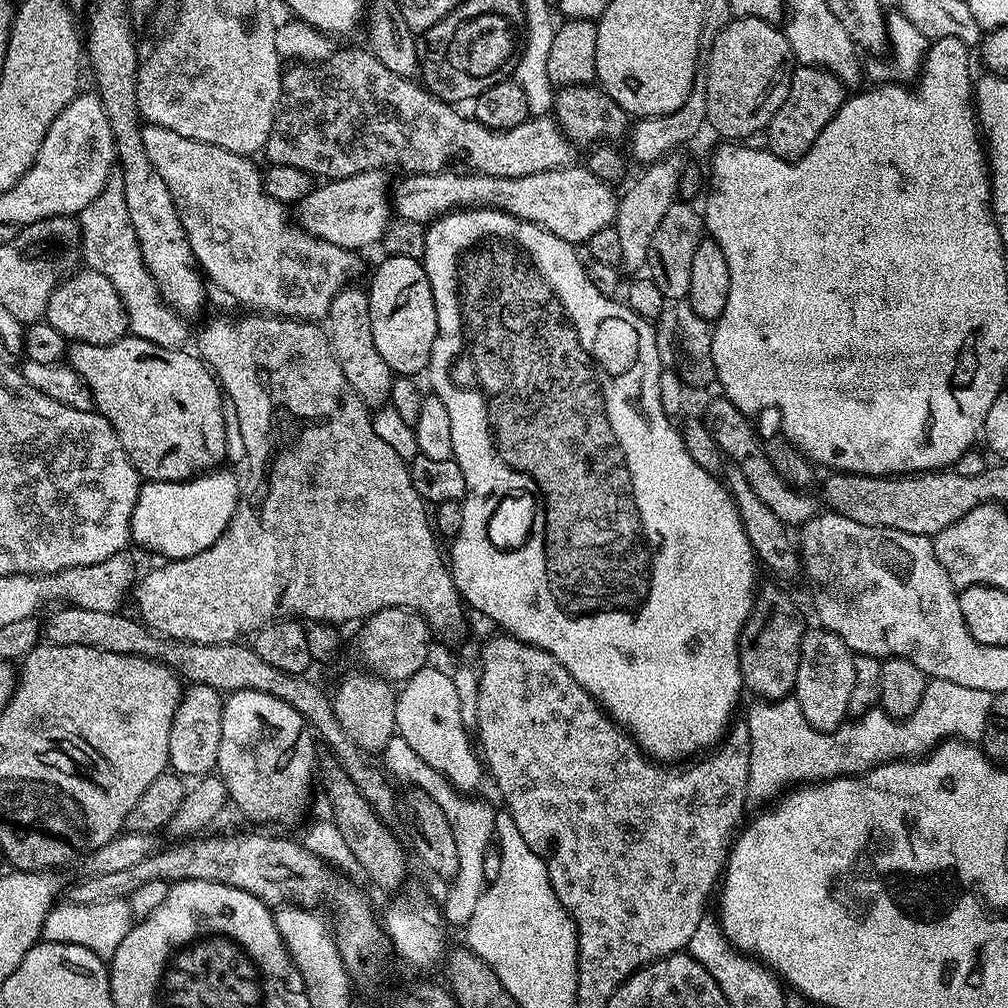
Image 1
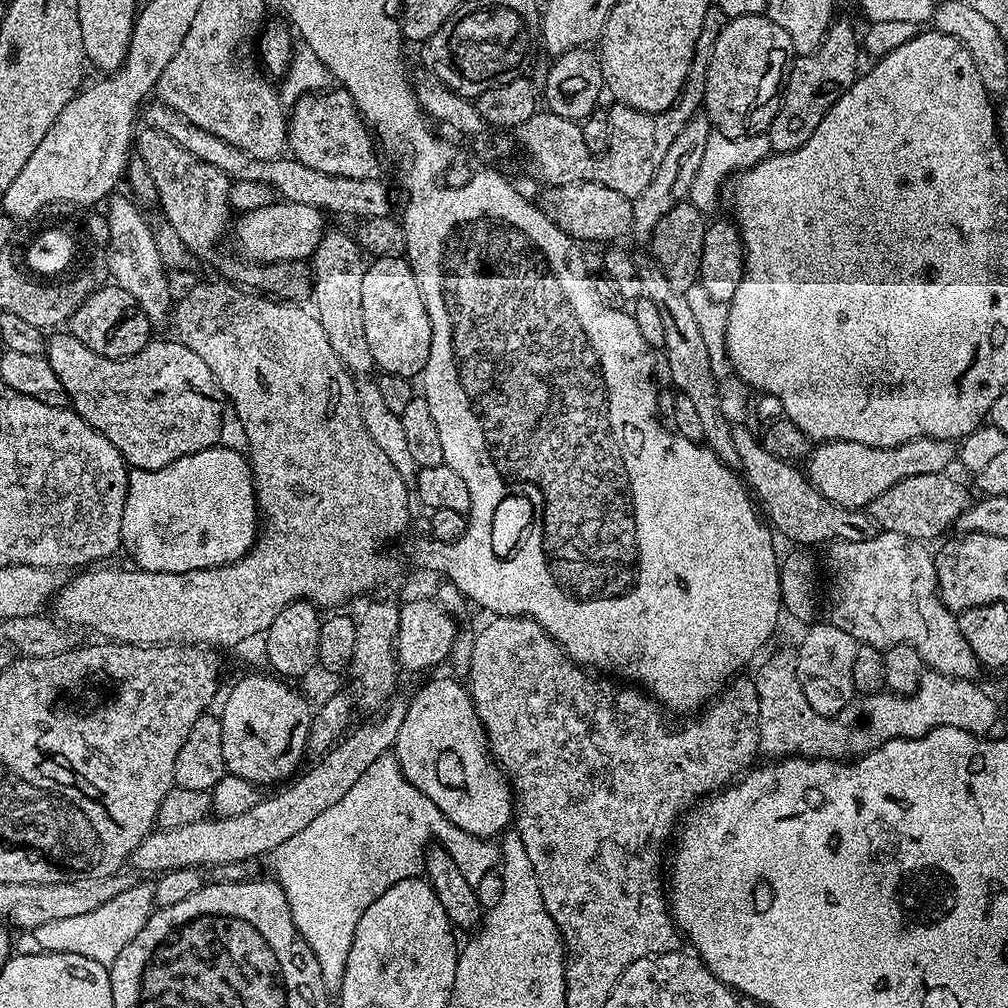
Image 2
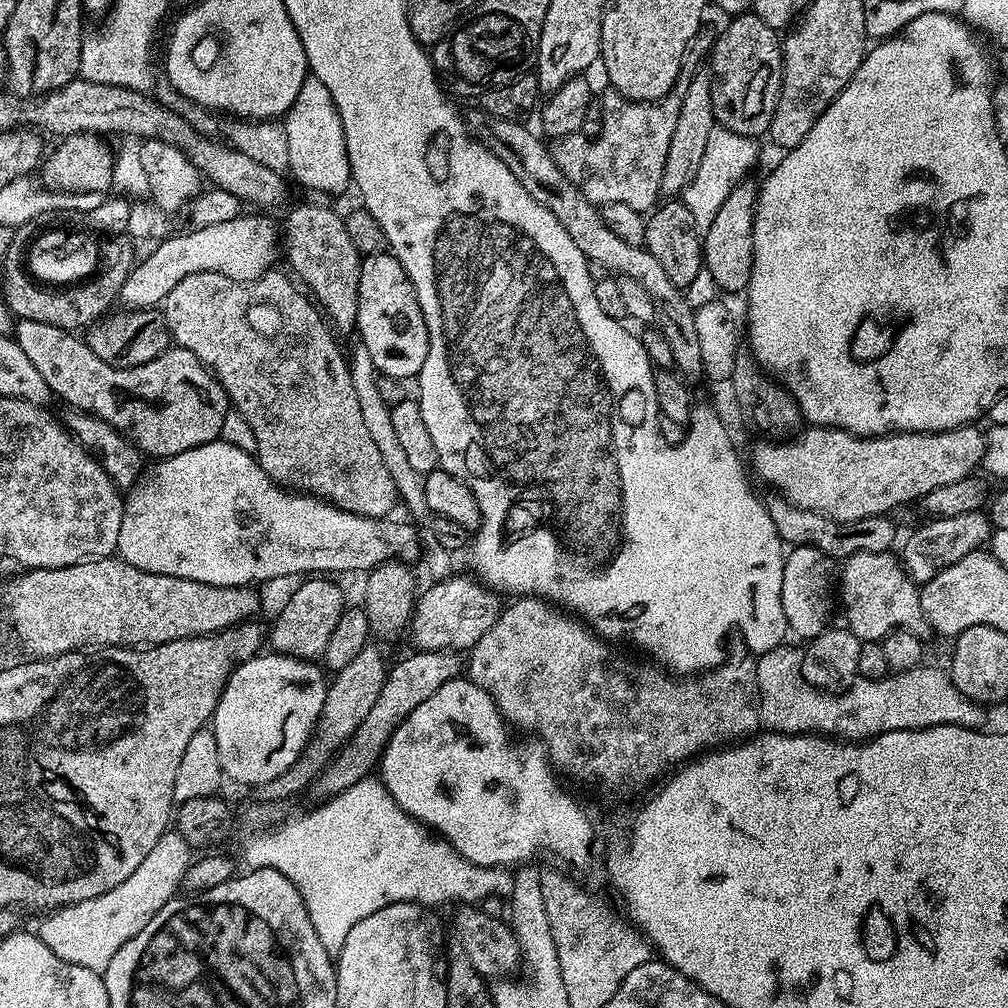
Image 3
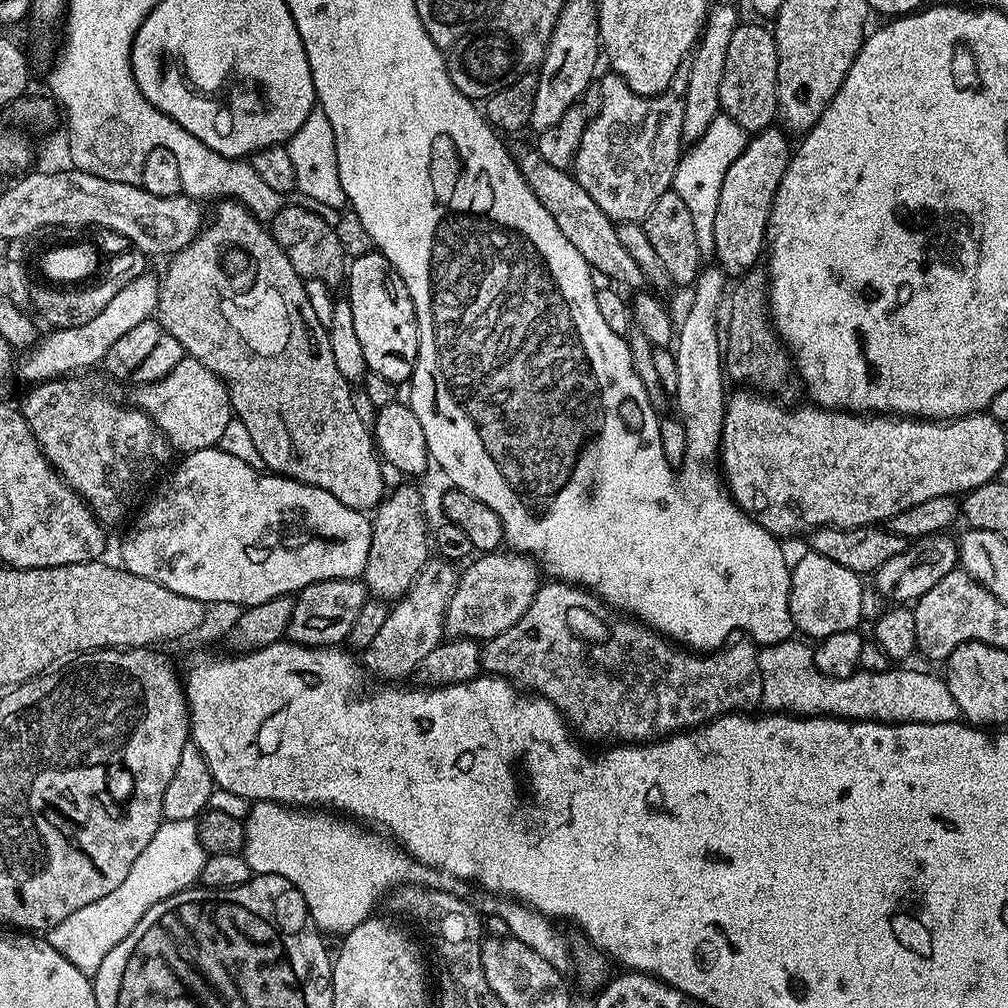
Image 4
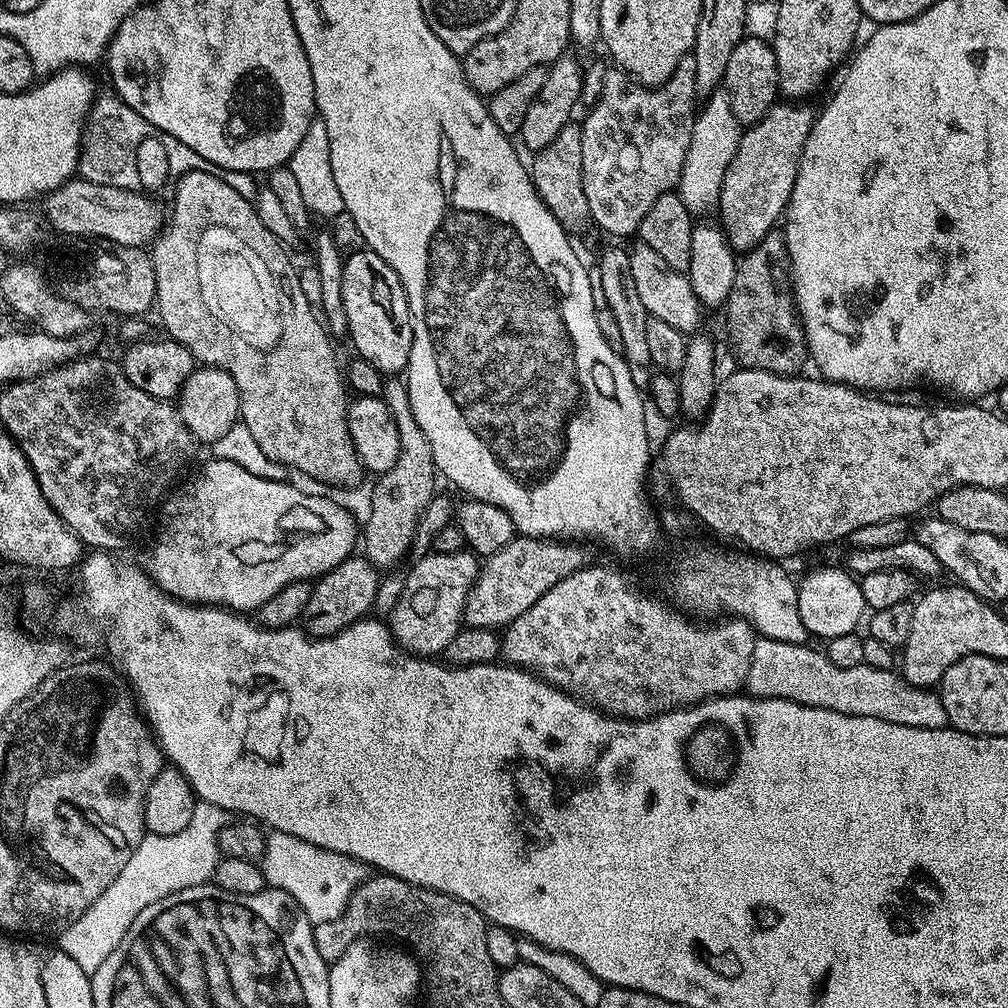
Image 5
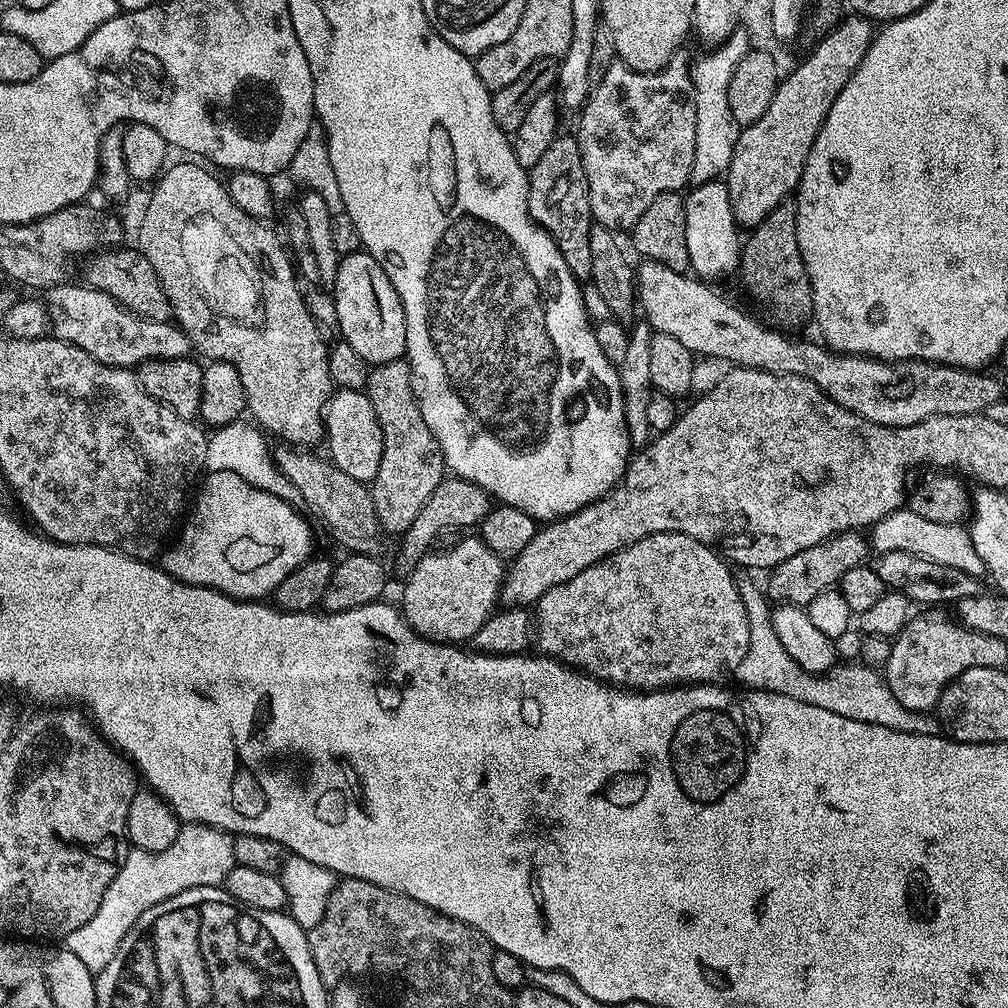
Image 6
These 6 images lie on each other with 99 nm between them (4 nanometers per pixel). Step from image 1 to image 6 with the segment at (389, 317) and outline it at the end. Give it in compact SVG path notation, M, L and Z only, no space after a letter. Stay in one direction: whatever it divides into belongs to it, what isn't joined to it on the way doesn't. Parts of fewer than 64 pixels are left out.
M366 251L340 257L337 277L330 289L336 307L339 335L370 366L394 362L406 353L406 318L398 290L386 278L386 270Z

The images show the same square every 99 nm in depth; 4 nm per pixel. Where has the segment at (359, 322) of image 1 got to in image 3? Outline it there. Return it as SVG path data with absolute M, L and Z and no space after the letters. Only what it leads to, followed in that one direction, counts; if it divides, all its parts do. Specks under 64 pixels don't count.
M324 204L298 205L285 218L284 228L282 224L282 252L288 255L288 264L293 268L291 271L295 279L311 293L331 327L337 333L355 333L362 253L356 249L354 242L350 242L350 234L346 234L344 216L329 205L328 208Z

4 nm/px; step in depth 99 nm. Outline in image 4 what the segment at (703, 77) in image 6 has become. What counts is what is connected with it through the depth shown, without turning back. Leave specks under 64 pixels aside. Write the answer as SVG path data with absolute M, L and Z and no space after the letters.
M718 114L714 122L706 129L702 138L691 141L692 148L683 153L674 170L674 182L671 191L682 198L682 203L688 207L690 218L694 222L694 235L698 242L698 250L701 257L708 258L716 251L716 219L718 218L718 197L722 194L722 186L726 178L726 170L734 166L734 162L740 159L742 150L746 150L750 133L734 118Z

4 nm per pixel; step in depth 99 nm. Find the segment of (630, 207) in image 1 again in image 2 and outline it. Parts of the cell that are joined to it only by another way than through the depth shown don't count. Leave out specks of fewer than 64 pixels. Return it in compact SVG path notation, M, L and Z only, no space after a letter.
M698 114L690 122L686 122L686 126L682 126L670 150L666 150L662 166L658 166L654 178L650 178L650 186L646 186L646 190L642 190L642 194L632 200L631 239L634 238L638 243L647 245L652 239L654 226L662 222L662 214L670 214L674 206L687 201L690 182L694 182L694 174L698 174L698 165L702 163L706 151L706 138L710 138L712 131L714 131L712 123L704 114Z

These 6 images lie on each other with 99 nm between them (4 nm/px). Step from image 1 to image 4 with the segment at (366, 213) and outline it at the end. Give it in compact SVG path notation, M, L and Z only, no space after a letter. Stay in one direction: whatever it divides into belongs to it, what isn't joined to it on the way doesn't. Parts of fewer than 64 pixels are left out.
M145 270L141 276L135 276L95 318L90 318L77 328L58 328L49 331L49 336L31 345L23 353L24 357L18 360L18 376L28 382L43 382L63 378L69 374L79 373L81 370L92 370L95 364L99 365L103 361L104 355L126 334L126 330L134 330L138 322L146 322L155 313L158 294L160 293L160 281L151 271Z

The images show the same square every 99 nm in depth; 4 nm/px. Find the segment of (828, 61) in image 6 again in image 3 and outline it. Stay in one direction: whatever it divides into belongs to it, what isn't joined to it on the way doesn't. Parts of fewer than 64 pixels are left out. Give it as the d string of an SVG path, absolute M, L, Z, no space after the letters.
M745 182L734 186L730 198L726 198L724 208L718 210L718 218L714 218L710 230L703 233L704 263L706 272L716 279L720 288L728 292L747 289L748 274L754 262L754 214L756 213L757 185Z

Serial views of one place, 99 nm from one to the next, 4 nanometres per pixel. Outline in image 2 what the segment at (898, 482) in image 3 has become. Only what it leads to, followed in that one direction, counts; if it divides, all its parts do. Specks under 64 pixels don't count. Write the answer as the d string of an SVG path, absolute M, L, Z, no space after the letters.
M829 440L813 447L806 461L806 475L809 482L834 503L844 508L864 510L871 500L878 498L878 494L902 482L902 478L944 472L951 460L953 463L954 444L950 440L911 440L896 448L871 448L858 442Z

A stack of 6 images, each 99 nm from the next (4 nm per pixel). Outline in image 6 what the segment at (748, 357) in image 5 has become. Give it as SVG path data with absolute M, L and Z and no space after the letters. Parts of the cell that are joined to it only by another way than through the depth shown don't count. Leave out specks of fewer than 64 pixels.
M795 199L781 200L762 223L747 233L738 272L744 275L745 290L772 315L773 325L792 330L788 328L796 328L812 316L812 287L806 262L802 262L802 250L798 250Z

